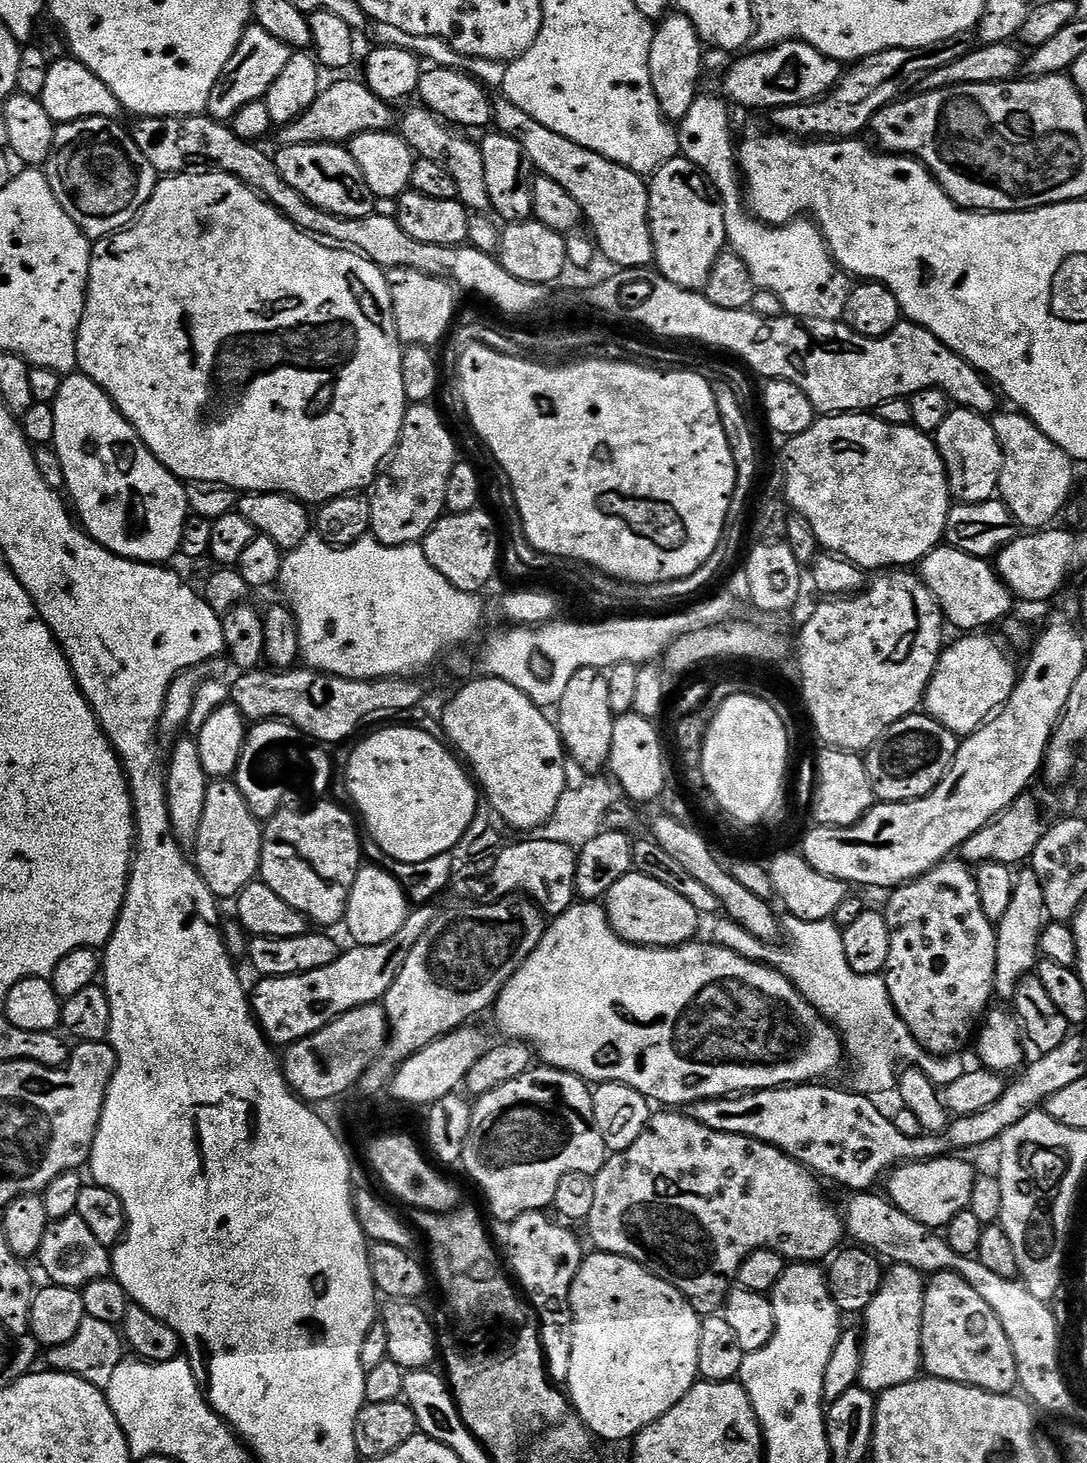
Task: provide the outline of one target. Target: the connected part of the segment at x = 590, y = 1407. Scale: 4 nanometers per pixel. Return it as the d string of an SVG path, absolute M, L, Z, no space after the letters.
M599 1250L591 1253L593 1256L583 1257L578 1274L572 1283L572 1349L570 1350L570 1374L566 1381L566 1395L574 1412L580 1415L579 1423L589 1429L593 1436L601 1440L631 1441L646 1426L653 1424L662 1414L666 1414L696 1383L700 1376L698 1370L698 1334L700 1333L701 1313L692 1309L680 1291L670 1282L658 1278L653 1272L648 1272L638 1262L625 1256L615 1256Z

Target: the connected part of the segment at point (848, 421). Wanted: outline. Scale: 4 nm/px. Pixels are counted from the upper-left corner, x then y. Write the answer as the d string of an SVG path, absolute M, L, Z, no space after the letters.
M849 412L847 414L824 414L815 420L802 434L791 437L784 448L784 499L787 500L789 509L795 515L801 516L810 524L819 547L825 553L839 556L841 560L849 560L861 570L880 568L876 570L900 570L905 566L919 565L930 550L941 547L946 530L946 518L953 506L952 491L948 485L948 475L940 452L936 449L935 439L929 433L919 432L911 426L890 426L882 422L874 414L862 412Z

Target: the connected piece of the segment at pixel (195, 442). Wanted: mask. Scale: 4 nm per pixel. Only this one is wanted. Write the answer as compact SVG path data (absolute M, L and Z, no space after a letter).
M181 172L179 176L164 176L157 179L156 188L151 198L140 211L139 216L114 235L92 244L92 261L88 275L88 294L84 297L84 313L76 331L76 366L83 375L89 376L99 388L104 391L116 404L116 409L134 426L138 438L170 470L181 482L214 482L235 490L240 494L259 494L261 492L282 492L286 496L293 496L309 506L319 506L328 500L339 496L350 496L365 491L375 481L378 473L385 467L386 461L391 457L397 442L400 440L400 431L404 416L408 413L410 401L406 398L406 389L402 387L402 358L404 348L396 333L396 323L392 317L392 299L388 289L388 277L385 269L374 262L370 262L359 252L347 248L333 246L314 236L308 236L298 226L287 220L272 204L268 204L254 191L247 188L238 178L221 172L207 172L206 174L190 174Z

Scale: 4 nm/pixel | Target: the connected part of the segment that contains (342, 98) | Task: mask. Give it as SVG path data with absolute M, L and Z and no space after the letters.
M361 79L336 80L332 85L321 87L320 93L310 102L310 110L298 114L294 122L286 122L275 129L277 145L306 146L307 144L347 145L358 134L387 132L393 127L393 105L378 98Z

